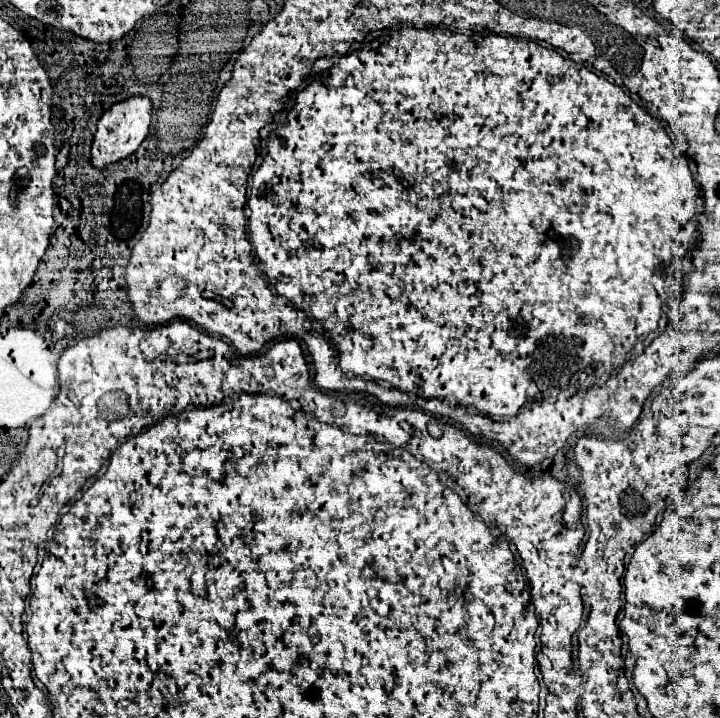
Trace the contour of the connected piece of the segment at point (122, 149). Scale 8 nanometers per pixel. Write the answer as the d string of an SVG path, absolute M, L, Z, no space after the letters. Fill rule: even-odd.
M134 95L124 101L114 103L98 119L98 131L96 131L94 143L92 143L92 165L98 169L104 169L106 165L110 165L114 161L120 161L120 159L132 155L150 133L152 111L154 111L154 105L146 95Z

